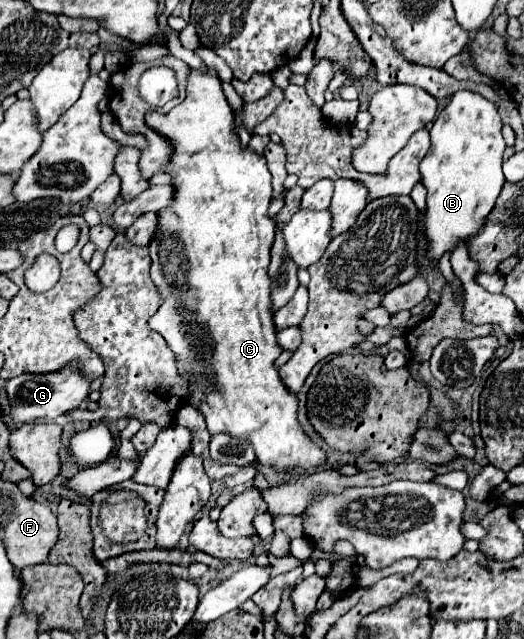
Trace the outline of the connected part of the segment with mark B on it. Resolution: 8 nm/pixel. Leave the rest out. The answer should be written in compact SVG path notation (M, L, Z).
M471 91L455 93L437 117L431 129L431 147L419 165L421 183L427 189L423 233L429 261L437 263L445 253L453 253L459 243L481 231L505 183L501 173L503 151L505 141L495 105Z

